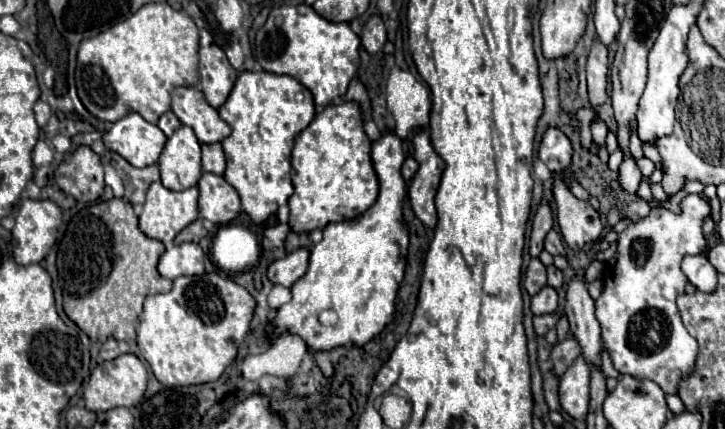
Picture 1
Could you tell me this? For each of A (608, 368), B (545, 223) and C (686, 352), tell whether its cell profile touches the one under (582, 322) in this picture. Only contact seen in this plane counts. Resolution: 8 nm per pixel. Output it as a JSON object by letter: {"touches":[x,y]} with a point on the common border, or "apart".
{"A":{"touches":[600,357]},"B":"apart","C":{"touches":[599,323]}}

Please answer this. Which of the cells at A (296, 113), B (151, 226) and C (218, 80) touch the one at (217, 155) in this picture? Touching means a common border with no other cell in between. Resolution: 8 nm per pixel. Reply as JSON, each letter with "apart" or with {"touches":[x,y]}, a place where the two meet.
{"A":{"touches":[224,158]},"B":"apart","C":"apart"}

